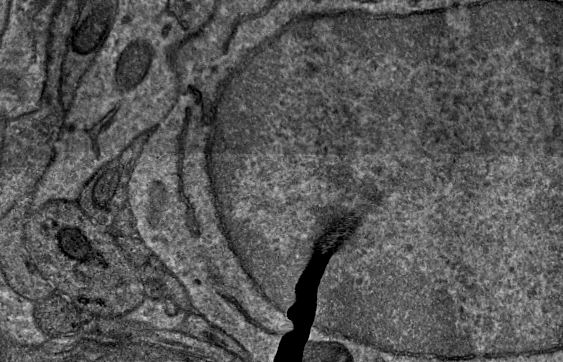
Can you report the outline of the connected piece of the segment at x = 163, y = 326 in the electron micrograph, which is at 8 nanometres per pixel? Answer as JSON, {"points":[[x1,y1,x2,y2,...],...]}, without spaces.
{"points":[[146,297,134,309,120,318,130,323,138,323,159,330,179,331,188,312,178,308,175,314,166,312,162,299]]}

